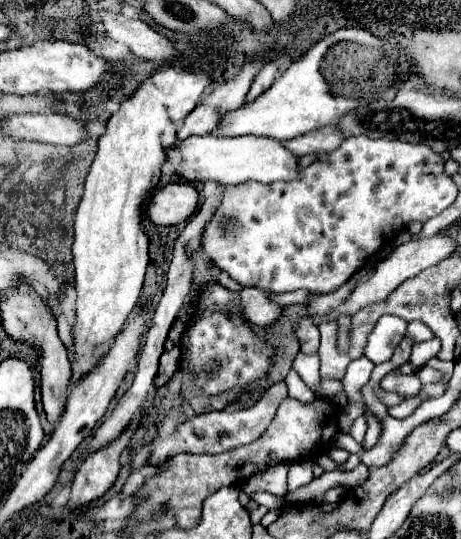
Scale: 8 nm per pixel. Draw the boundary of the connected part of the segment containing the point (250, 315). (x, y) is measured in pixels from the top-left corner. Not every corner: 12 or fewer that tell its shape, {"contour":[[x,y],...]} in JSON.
{"contour":[[260,288],[240,290],[242,318],[254,326],[270,326],[282,306]]}

